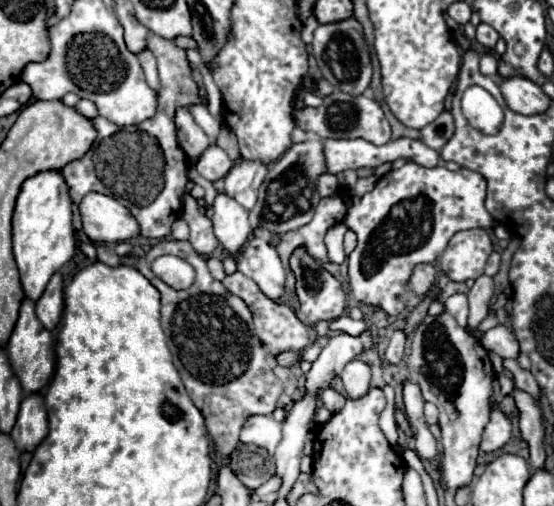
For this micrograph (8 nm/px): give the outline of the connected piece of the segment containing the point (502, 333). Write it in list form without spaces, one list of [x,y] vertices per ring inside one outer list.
[[[502,324],[490,328],[484,338],[482,338],[482,346],[486,350],[496,352],[500,358],[518,358],[518,340],[514,338],[514,332]]]

